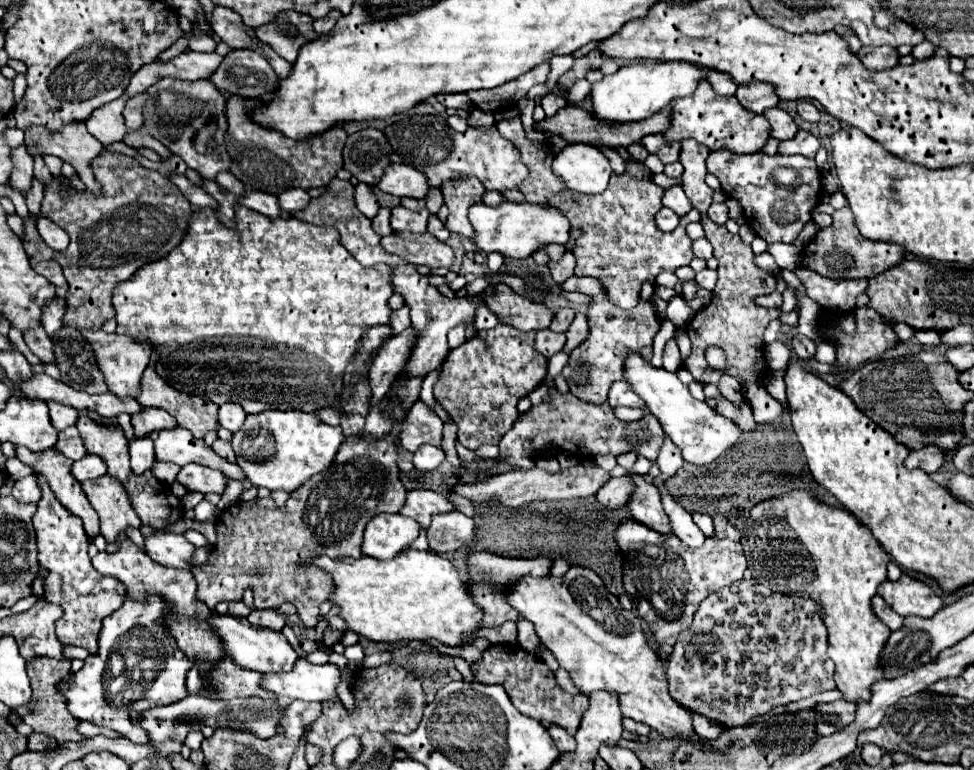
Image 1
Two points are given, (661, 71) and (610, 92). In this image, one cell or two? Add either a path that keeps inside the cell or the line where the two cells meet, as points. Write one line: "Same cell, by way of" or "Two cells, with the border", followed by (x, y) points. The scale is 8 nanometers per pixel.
Same cell, by way of (639, 90)

